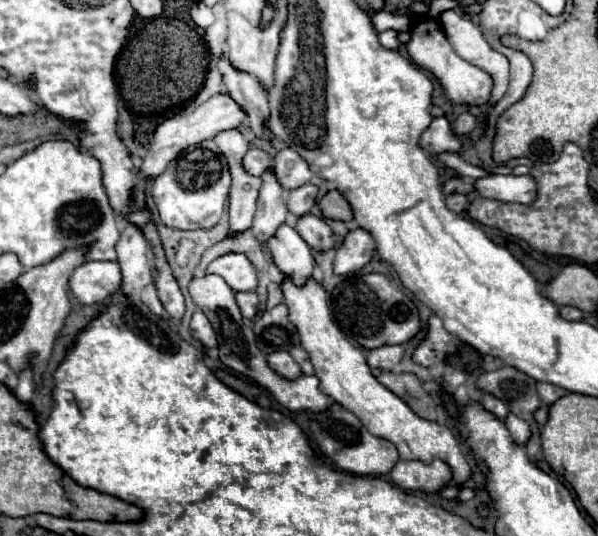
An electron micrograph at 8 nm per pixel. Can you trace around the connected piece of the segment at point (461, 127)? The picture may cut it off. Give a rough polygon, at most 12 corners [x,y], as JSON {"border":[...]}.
{"border":[[469,112],[455,120],[455,134],[465,136],[477,126],[477,118]]}

